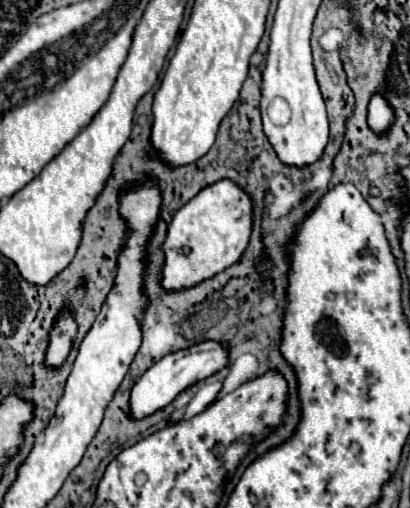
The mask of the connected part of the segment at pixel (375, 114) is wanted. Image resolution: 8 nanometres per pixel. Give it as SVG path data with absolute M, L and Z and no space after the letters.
M375 95L375 99L371 99L371 103L369 103L367 121L373 131L385 131L393 123L393 111L391 111L391 107L387 107L385 99L379 99L379 95Z

